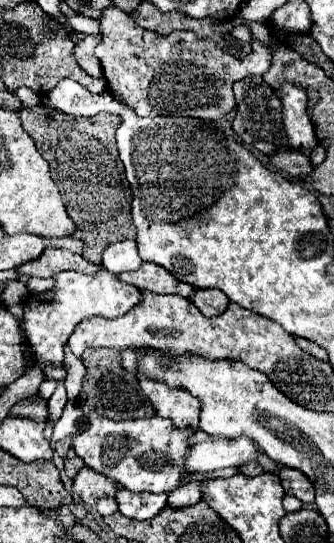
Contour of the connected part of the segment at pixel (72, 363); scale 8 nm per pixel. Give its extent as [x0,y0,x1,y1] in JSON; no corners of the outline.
[64,348,84,400]

